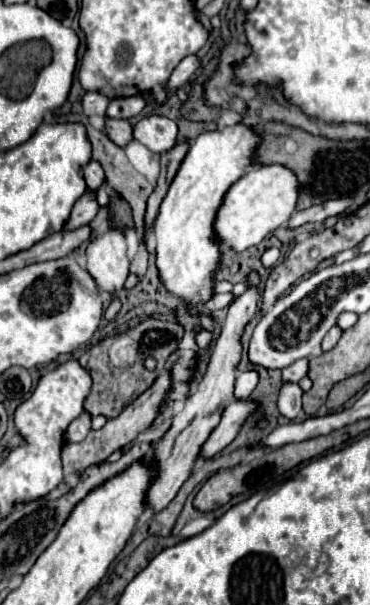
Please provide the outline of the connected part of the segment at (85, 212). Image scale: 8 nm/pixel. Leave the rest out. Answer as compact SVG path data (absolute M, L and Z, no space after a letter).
M87 191L83 197L79 197L71 209L71 215L67 219L67 223L63 225L63 231L75 231L83 225L87 225L99 211L97 199Z

